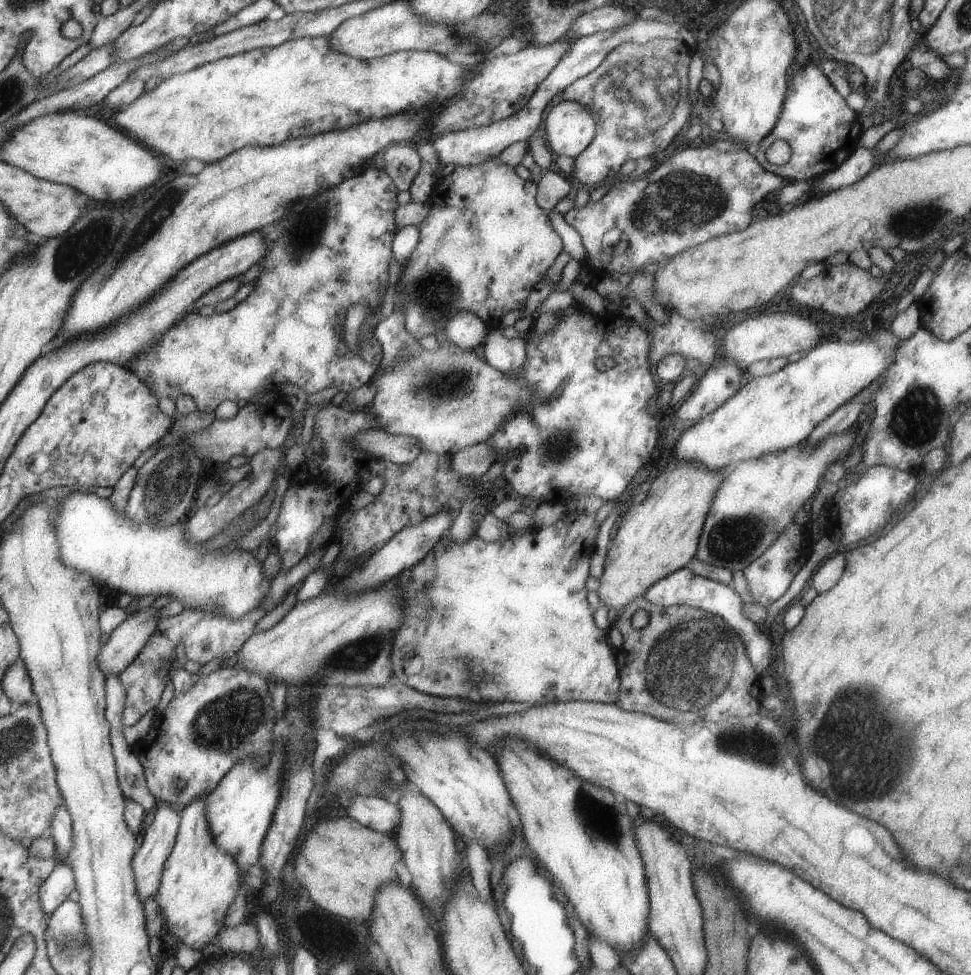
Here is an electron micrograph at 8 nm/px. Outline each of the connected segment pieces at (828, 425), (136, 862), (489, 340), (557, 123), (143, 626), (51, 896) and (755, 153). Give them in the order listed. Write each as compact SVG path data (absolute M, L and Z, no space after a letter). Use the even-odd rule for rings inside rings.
M873 381L863 390L860 390L851 400L843 403L834 410L827 418L824 418L817 426L814 426L805 441L816 445L825 435L844 431L856 423L857 415L861 412L863 404L871 402L879 381Z
M166 805L161 806L155 811L153 820L147 826L144 826L141 832L137 849L131 859L134 885L141 902L155 896L159 888L163 865L169 853L172 852L179 826L180 816L176 814L176 811L179 813L179 809Z
M490 330L483 338L480 357L493 368L507 374L515 374L526 359L524 336L508 339L499 330Z
M561 101L544 120L546 144L558 156L575 158L589 146L596 132L596 118L577 101Z
M149 605L128 615L113 628L96 658L105 676L119 674L139 654L156 629L159 610Z
M57 862L55 868L38 888L40 910L50 916L58 904L67 900L69 892L73 889L75 889L75 885L72 868L65 863Z
M808 63L799 70L791 78L790 92L782 104L782 109L776 124L771 129L771 132L764 136L759 142L752 143L749 146L751 156L767 171L788 181L811 181L818 178L822 174L835 170L857 147L859 135L862 131L859 114L853 112L845 102L844 97L841 97L835 88L829 83L829 80L818 64ZM774 140L785 140L790 148L790 157L787 162L782 165L772 165L765 159L765 149Z

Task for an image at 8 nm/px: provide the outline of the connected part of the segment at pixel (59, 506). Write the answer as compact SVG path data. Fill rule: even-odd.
M81 492L70 494L63 502L55 500L52 507L56 510L53 524L61 562L67 562L67 566L86 575L91 574L99 586L105 585L138 598L147 594L155 597L171 594L185 608L221 611L230 619L255 608L268 591L270 582L263 580L262 564L257 563L255 552L234 549L228 554L220 554L220 550L214 550L201 556L199 551L204 542L192 545L184 540L183 520L170 525L153 525L147 518L145 524L135 525L124 512L116 514L107 499Z

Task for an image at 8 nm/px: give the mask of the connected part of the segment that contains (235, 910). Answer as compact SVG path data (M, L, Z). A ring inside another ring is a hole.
M277 740L272 750L273 756L269 764L259 765L251 758L243 759L235 763L225 773L215 788L202 797L204 801L204 817L214 843L221 851L229 853L241 870L239 876L240 888L235 900L228 906L224 918L225 926L235 926L246 920L247 910L245 909L245 891L242 884L242 872L258 862L260 848L267 827L271 824L272 812L276 807L279 798L279 768L283 766L283 758L286 751L275 750Z

